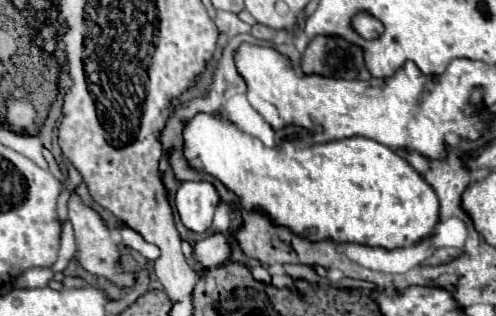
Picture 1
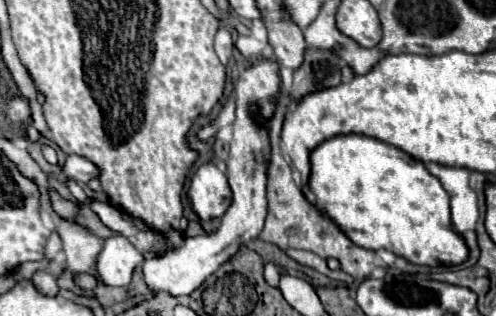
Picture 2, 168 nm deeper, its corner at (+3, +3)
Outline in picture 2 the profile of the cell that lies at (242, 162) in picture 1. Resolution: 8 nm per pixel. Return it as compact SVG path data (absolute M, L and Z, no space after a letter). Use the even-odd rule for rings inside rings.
M346 134L322 142L312 152L310 164L312 174L308 188L314 192L318 208L326 210L354 244L368 250L386 248L412 264L424 266L456 266L466 262L470 250L464 238L452 228L450 194L444 190L440 180L426 170L422 160L416 160L404 150L382 140L360 134Z

